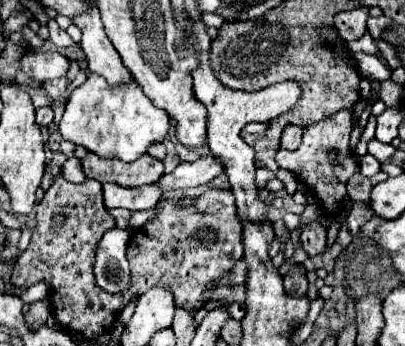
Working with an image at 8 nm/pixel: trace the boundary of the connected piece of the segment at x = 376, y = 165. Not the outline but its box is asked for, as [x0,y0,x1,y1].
[361,155,381,178]

